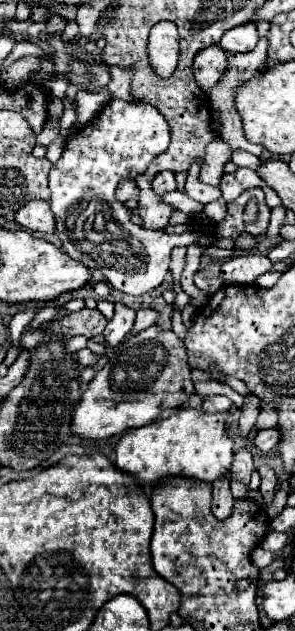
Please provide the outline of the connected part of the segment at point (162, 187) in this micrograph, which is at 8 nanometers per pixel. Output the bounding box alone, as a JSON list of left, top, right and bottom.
[153,170,177,196]

